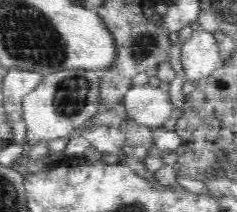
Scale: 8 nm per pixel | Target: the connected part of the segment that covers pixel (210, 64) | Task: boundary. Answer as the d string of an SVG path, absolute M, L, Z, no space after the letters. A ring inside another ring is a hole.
M196 30L180 43L180 62L184 80L195 83L210 76L221 63L219 46L211 31Z

